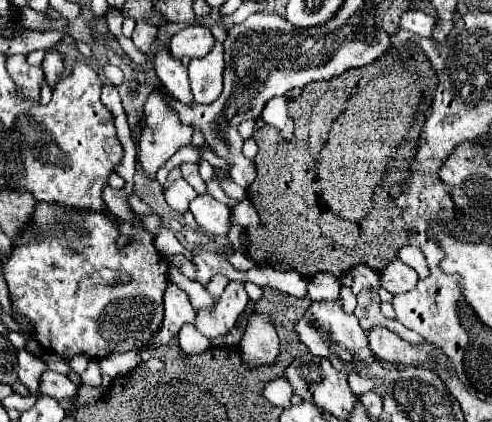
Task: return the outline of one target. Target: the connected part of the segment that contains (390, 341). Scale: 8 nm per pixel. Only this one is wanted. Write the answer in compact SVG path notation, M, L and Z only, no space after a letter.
M383 327L371 331L369 345L381 361L399 361L403 365L417 365L429 353L429 347L413 347L393 331Z

